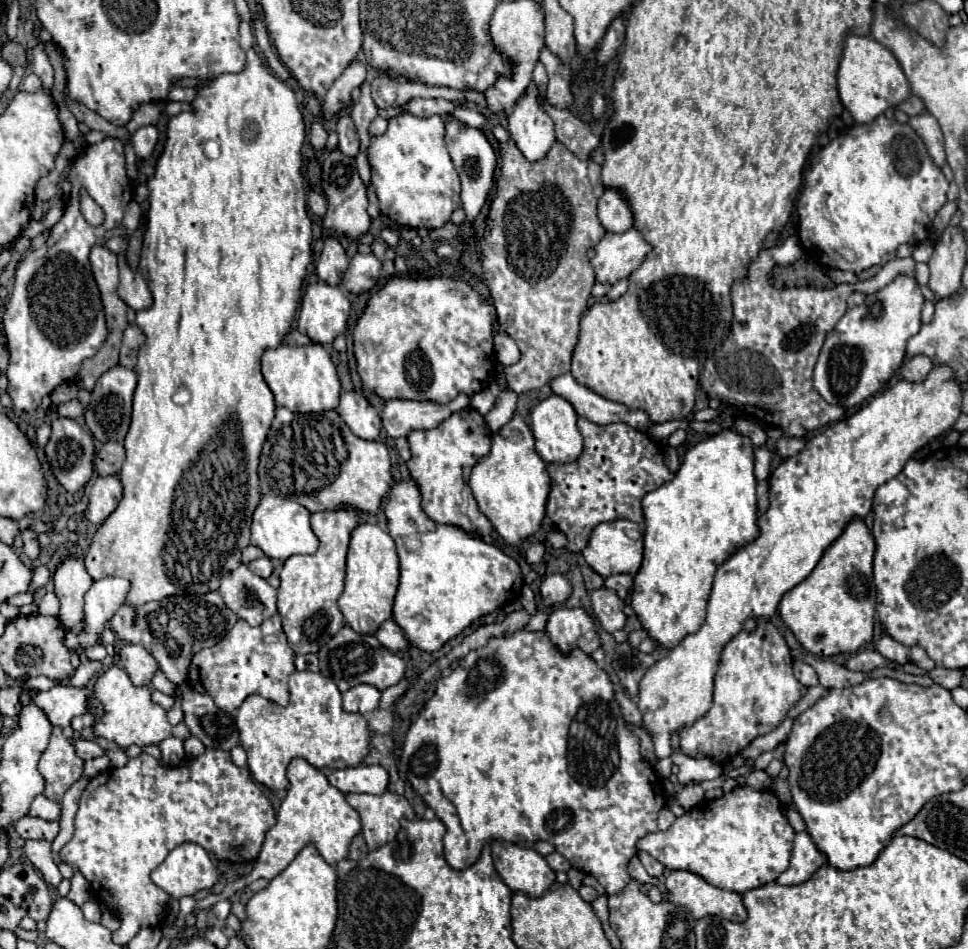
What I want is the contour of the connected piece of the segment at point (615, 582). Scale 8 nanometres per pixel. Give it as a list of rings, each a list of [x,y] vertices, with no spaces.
[[[613,574],[613,576],[605,578],[605,588],[615,590],[621,600],[627,598],[631,586],[633,586],[633,578],[629,574]]]

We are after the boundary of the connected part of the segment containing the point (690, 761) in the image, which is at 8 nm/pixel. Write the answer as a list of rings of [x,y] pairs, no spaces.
[[[679,748],[673,750],[671,760],[673,760],[673,764],[679,766],[677,778],[681,784],[691,784],[691,782],[699,784],[703,780],[715,780],[721,774],[717,762],[713,762],[709,758],[689,758]]]

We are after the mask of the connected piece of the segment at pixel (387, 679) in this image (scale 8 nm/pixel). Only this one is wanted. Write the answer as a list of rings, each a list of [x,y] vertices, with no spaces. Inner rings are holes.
[[[343,626],[341,632],[333,636],[333,640],[321,648],[317,656],[321,674],[325,678],[331,678],[341,692],[347,692],[357,684],[371,684],[383,692],[385,688],[395,686],[405,674],[405,662],[399,654],[381,646],[373,634],[357,634],[351,626]]]

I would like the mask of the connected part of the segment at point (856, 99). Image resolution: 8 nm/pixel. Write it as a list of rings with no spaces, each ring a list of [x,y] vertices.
[[[849,36],[845,40],[837,82],[843,106],[853,114],[859,124],[867,124],[883,114],[887,108],[899,106],[911,94],[909,82],[893,52],[869,36]]]

